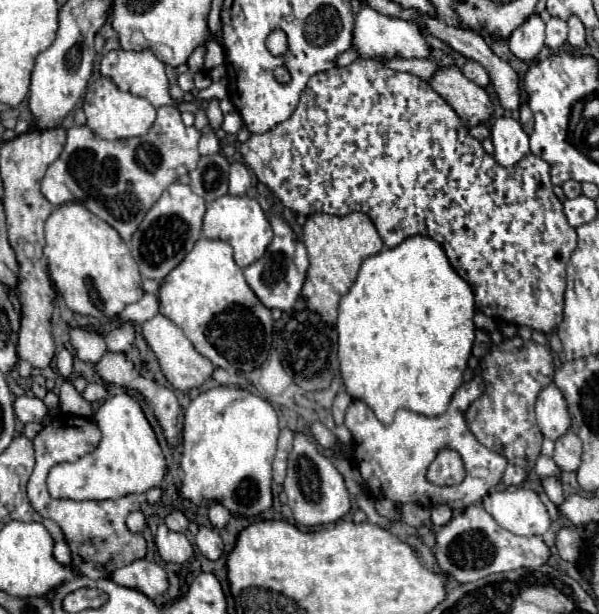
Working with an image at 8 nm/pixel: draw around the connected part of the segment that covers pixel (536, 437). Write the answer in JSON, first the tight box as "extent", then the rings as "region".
{"extent":[465,336,555,470],"region":[[[519,336],[505,338],[503,344],[493,346],[491,352],[481,360],[481,368],[485,392],[465,412],[469,430],[483,446],[505,456],[511,464],[533,470],[543,442],[543,434],[535,422],[535,402],[537,394],[549,382],[553,382],[555,374],[549,348],[533,340],[525,342]]]}

